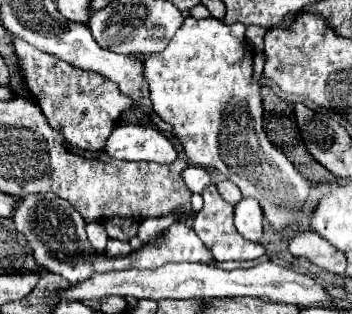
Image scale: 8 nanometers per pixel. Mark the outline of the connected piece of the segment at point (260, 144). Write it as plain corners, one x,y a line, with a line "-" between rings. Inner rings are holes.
186,16
182,26
176,30
170,44
162,52
138,56
144,66
142,76
150,88
154,112
174,126
174,132
184,146
188,162
202,168
212,166
220,170
240,188
242,196
250,196
260,202
264,216
276,230
294,230
300,228
300,224
296,222
296,214
308,198
310,182
264,134
260,82
252,80
252,50
244,38
244,30
246,26
240,22
226,24
212,16
204,20

